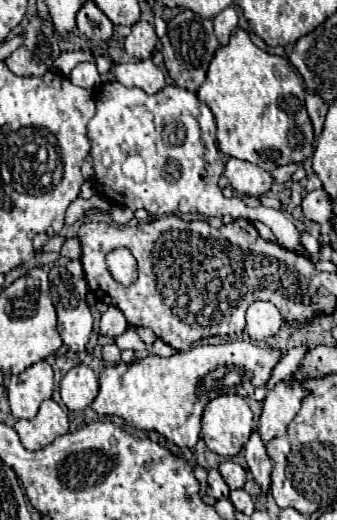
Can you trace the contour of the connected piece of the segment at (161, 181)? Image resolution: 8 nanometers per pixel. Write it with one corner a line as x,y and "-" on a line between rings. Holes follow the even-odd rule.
117,81
105,83
101,91
97,93
97,113
87,125
87,137
91,143
91,159
95,169
95,187
99,195
111,199
117,205
129,207
129,209
145,209
149,215
177,215
177,213
197,213
205,217
223,217
231,215
233,219
247,219
247,221
261,221
277,235
279,243
287,249
295,249
299,253
305,253
305,249
299,243
299,231
297,227
283,215
279,209
269,207
257,207
249,209
241,199
227,199
223,197
217,179
221,177
225,169
223,155
217,147
215,137
215,121
209,117
209,113
201,113
199,107
205,107
197,99
195,93
189,93
181,87
167,85
155,95
147,95
141,89
129,89
-
201,125
205,127
205,143
201,137

